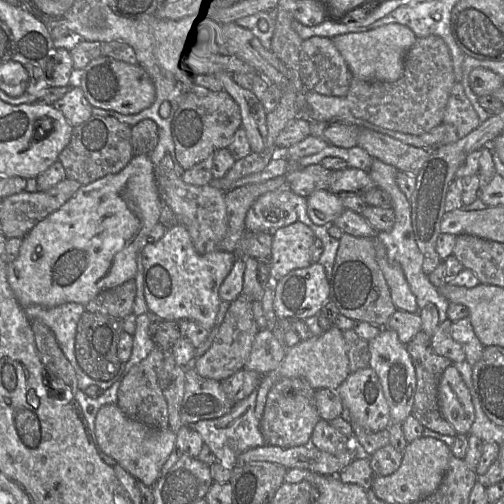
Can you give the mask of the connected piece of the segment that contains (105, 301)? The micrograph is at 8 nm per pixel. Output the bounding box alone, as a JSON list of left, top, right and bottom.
[85,280,136,319]

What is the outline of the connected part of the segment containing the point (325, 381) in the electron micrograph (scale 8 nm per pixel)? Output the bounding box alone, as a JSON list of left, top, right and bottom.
[255,326,350,421]

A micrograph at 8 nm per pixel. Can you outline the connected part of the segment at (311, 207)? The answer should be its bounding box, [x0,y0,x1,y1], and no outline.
[307,190,344,226]

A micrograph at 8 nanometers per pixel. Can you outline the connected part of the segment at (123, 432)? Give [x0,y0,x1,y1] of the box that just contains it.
[95,404,177,486]

